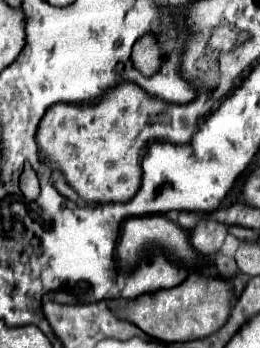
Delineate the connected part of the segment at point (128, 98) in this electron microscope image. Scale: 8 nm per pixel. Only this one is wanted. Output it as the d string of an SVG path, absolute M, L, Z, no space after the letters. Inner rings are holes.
M135 82L115 84L97 102L91 102L91 104L59 102L47 110L47 114L43 116L43 120L39 124L39 132L37 132L39 150L45 160L55 164L65 174L67 182L75 188L75 192L85 202L93 202L93 204L125 202L125 200L133 198L133 194L137 194L137 190L141 188L141 158L139 156L143 154L143 148L147 146L147 144L127 140L127 138L145 138L145 126L153 126L153 118L157 118L159 112L165 114L169 110L169 106L175 106L175 104L145 94L145 90L141 90L141 86L137 86ZM113 138L117 138L117 142L121 142L121 138L125 138L125 144L119 146L117 150L111 150Z

